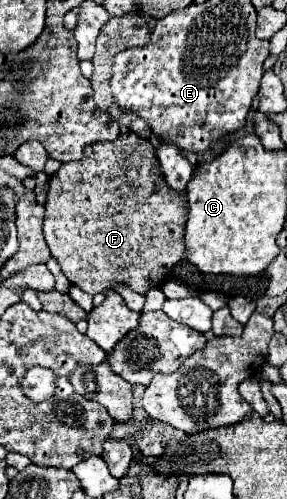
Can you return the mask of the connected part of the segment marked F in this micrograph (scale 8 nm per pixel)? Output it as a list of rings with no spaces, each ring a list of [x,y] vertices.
[[[130,132],[118,136],[114,142],[88,146],[82,160],[62,164],[62,168],[50,178],[44,238],[64,276],[90,296],[106,292],[112,282],[128,284],[134,292],[144,294],[148,288],[160,288],[172,274],[174,264],[184,258],[186,214],[186,194],[172,192],[166,186],[150,140],[138,138],[134,132]]]

